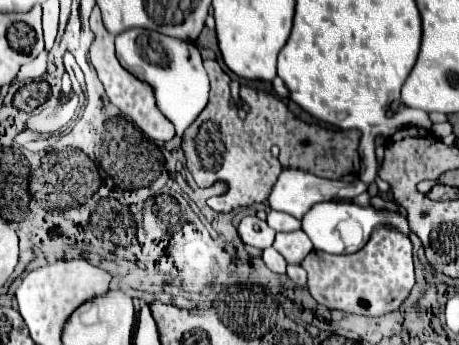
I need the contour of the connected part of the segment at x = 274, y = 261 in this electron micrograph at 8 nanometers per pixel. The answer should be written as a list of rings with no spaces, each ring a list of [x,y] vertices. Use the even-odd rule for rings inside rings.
[[[273,247],[263,249],[263,261],[265,261],[265,265],[267,265],[271,271],[275,271],[275,273],[285,273],[287,263],[285,263],[285,259],[283,259]]]

